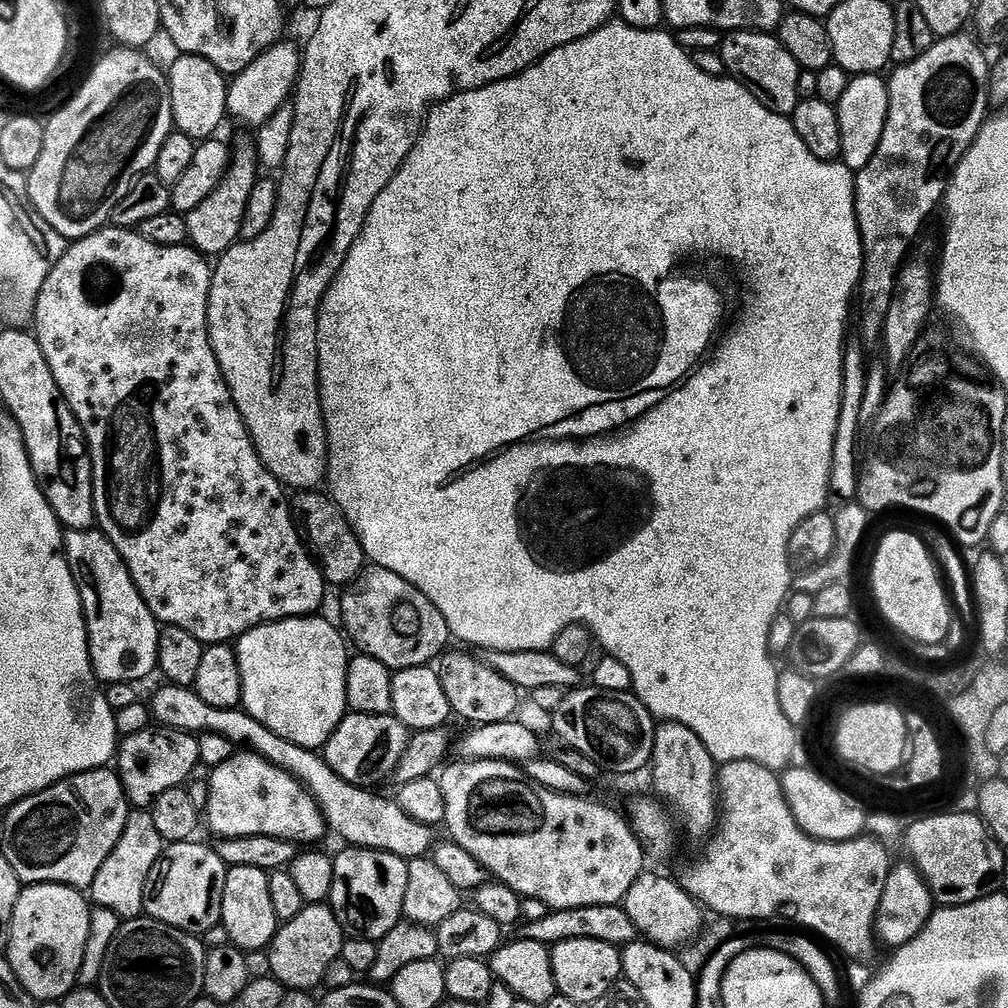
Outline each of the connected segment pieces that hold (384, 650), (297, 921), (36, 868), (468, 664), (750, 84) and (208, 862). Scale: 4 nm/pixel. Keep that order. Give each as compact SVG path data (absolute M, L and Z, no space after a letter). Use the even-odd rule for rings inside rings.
M365 567L356 581L343 589L342 628L365 656L372 656L389 670L422 668L439 661L449 647L450 633L442 610L414 585L385 568ZM445 647L445 648L444 648ZM433 660L433 661L432 661Z
M327 903L309 904L293 920L279 925L268 952L272 975L288 990L308 992L312 988L319 989L330 962L341 959L345 939L344 928Z
M111 767L79 772L8 809L3 817L2 855L14 866L21 885L65 884L77 890L91 889L98 870L102 870L102 862L110 858L114 846L118 846L118 838L122 838L129 811L128 795ZM84 840L86 844L88 840L90 844L94 842L94 850L92 846L90 852L84 850Z
M471 651L452 652L439 661L438 671L442 690L446 690L446 699L449 700L453 713L457 717L469 720L469 725L501 724L515 717L515 712L520 708L521 689L506 682L498 670L494 670L483 659L480 660Z
M732 30L721 39L718 51L724 63L724 71L731 79L736 80L746 90L750 90L750 94L754 94L754 98L758 98L758 102L762 102L762 106L766 106L769 112L773 112L776 116L791 117L801 102L798 78L802 69L798 66L798 62L794 62L794 58L790 58L790 50L782 46L779 38L766 32Z
M197 842L169 844L146 882L143 915L183 932L205 934L221 923L222 894L226 890L228 865L218 858L215 847Z

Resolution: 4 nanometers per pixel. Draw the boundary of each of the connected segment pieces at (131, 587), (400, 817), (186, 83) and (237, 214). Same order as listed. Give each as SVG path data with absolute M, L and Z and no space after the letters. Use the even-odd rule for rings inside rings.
M99 530L69 531L64 537L64 555L68 558L72 577L78 586L84 621L88 627L88 653L92 659L92 668L96 672L97 680L105 685L118 682L136 684L146 679L151 672L155 673L158 668L156 659L161 625L155 614L146 606L126 562L120 557L110 538Z
M165 683L163 687L150 699L152 719L157 725L176 728L180 732L221 735L237 749L263 756L271 764L276 764L284 772L295 776L316 799L316 804L324 815L325 825L331 831L333 828L345 840L345 845L389 852L406 861L427 857L433 851L438 837L432 833L435 831L429 825L410 818L410 814L406 814L406 810L402 810L395 799L387 800L384 796L375 796L375 791L343 780L319 751L303 748L274 734L246 710L206 706L206 702L202 702L202 698L192 688L180 688L169 683Z
M177 55L172 72L167 73L172 95L172 119L175 127L197 142L217 135L216 127L228 116L228 85L225 73L201 56Z
M248 139L235 145L224 181L197 208L186 214L191 247L205 257L219 258L241 239L240 231L243 219L246 218L247 203L250 202L251 191L261 172L262 165L256 158L255 143Z

